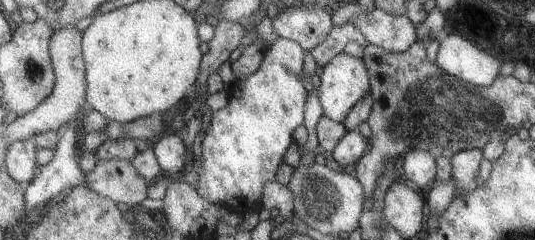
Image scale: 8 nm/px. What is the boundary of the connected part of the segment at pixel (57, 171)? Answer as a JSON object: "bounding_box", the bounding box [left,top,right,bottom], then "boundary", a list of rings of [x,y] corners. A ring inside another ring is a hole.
{"bounding_box":[26,113,86,213],"boundary":[[[82,113],[62,129],[62,141],[54,149],[54,159],[40,169],[40,175],[26,187],[26,207],[28,213],[42,205],[50,205],[64,197],[72,187],[86,187],[86,171],[80,169],[76,161],[76,127],[82,123]]]}

